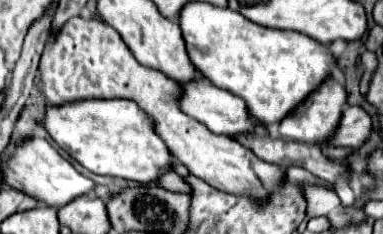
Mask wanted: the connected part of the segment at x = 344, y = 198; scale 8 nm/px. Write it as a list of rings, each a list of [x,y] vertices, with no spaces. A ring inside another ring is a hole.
[[[337,180],[333,186],[335,186],[335,190],[337,190],[337,196],[341,198],[341,204],[345,204],[345,206],[353,206],[353,204],[355,204],[357,196],[355,196],[353,190],[347,186],[347,182]]]

